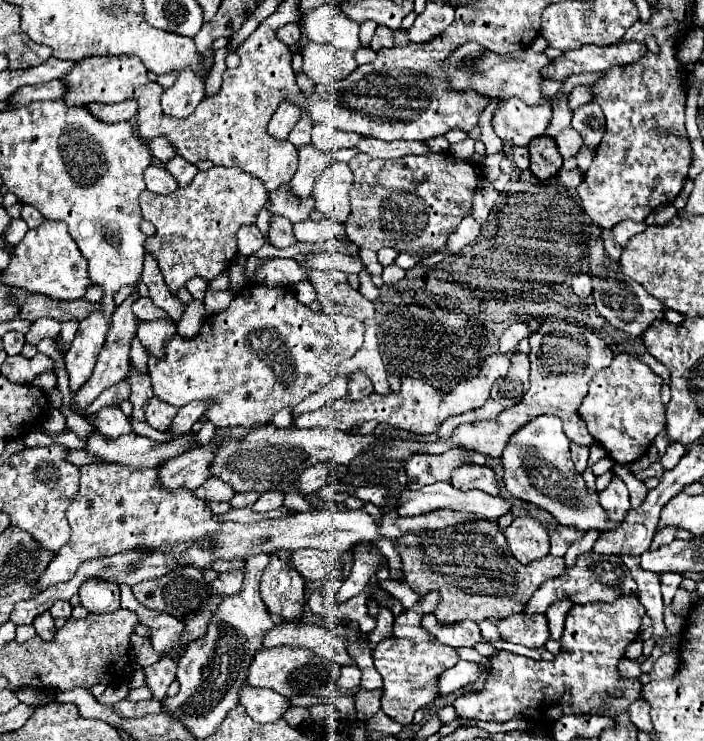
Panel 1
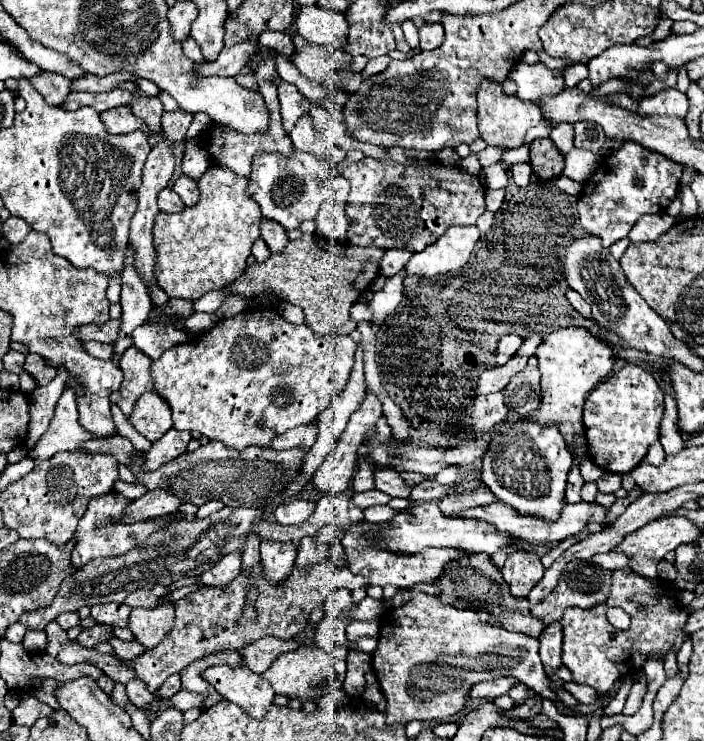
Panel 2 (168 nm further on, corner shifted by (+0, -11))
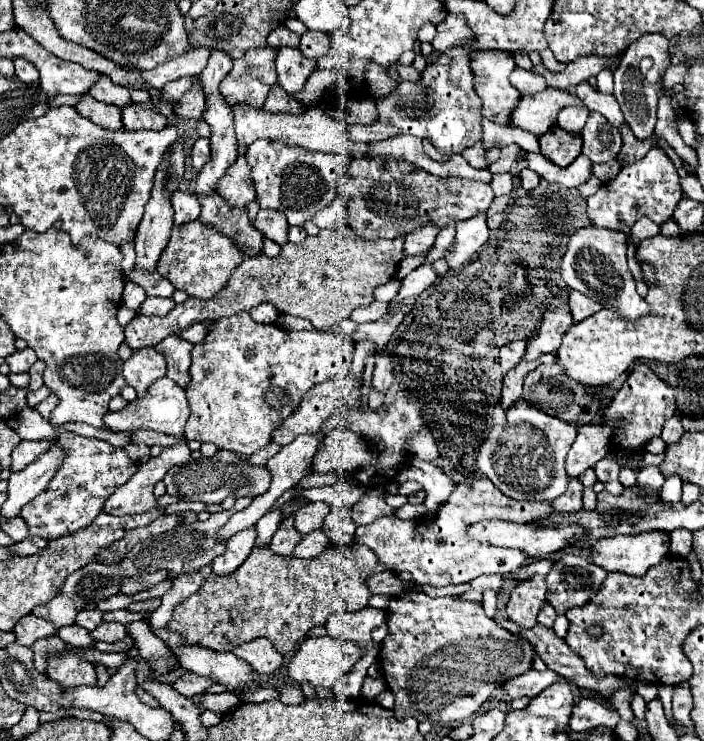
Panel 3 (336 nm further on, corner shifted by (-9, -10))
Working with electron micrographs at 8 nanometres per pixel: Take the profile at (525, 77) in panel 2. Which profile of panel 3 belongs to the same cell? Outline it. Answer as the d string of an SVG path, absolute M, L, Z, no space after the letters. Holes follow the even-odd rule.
M577 58L573 60L571 64L567 64L567 68L563 72L549 72L547 68L543 66L535 66L533 72L535 74L541 74L547 82L547 86L551 88L559 88L559 90L565 90L565 86L575 86L583 80L587 80L589 76L597 76L599 70L603 68L609 68L609 70L615 70L617 68L617 62L613 58Z

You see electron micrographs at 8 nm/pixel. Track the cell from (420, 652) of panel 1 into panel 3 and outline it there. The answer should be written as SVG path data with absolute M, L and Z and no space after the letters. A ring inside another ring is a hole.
M425 592L393 596L387 608L387 626L389 634L381 644L383 656L379 658L383 660L381 668L387 686L395 694L393 712L399 720L413 716L419 722L429 720L437 724L451 724L473 718L483 704L485 692L491 692L493 686L501 686L509 678L525 674L533 668L533 644L501 628L483 612L479 602L461 602L449 596L431 598Z

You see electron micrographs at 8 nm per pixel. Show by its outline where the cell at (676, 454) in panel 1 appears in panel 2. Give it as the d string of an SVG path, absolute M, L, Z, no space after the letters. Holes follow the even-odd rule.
M666 397L666 407L664 407L664 417L660 421L660 443L664 447L664 451L670 453L678 453L684 447L684 439L682 439L682 431L680 427L676 427L676 419L678 419L678 411L676 411L676 403L672 397Z

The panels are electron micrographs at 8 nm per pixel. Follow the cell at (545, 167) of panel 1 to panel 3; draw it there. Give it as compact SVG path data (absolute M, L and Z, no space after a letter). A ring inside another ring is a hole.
M553 126L553 130L539 136L541 154L549 158L553 164L567 168L581 152L581 138L573 134L565 134L559 126Z

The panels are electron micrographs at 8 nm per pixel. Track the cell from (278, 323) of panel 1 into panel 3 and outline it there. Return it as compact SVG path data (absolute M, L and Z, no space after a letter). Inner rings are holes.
M239 312L239 314L233 314L229 318L219 318L215 322L205 322L209 324L209 334L205 338L205 342L201 344L195 344L193 350L191 350L191 368L189 368L189 374L191 374L191 380L189 384L185 386L185 394L187 394L187 402L189 402L189 408L191 408L191 416L187 420L187 426L185 426L185 438L187 440L201 440L201 442L213 442L217 448L223 448L223 450L233 450L237 454L245 454L245 456L251 456L253 452L265 448L267 444L271 444L273 440L273 430L281 426L281 422L293 414L303 396L315 386L315 384L321 384L329 378L335 378L335 376L347 376L349 374L349 368L351 368L351 358L353 358L353 340L351 336L343 336L343 334L337 334L337 332L319 332L319 330L301 330L301 332L293 332L293 330L285 330L277 324L259 324L255 322L249 312Z

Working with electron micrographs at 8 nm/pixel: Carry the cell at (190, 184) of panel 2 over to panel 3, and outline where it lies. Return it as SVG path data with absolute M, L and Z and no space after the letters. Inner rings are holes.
M195 194L199 204L201 204L201 222L211 222L215 224L217 230L233 238L241 248L249 248L249 254L255 256L263 248L263 236L257 228L249 224L247 212L245 210L231 210L225 206L225 200L219 194Z

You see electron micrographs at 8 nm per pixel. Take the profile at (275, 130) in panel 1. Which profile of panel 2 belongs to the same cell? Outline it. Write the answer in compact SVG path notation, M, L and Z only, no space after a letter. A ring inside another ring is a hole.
M282 81L278 85L278 97L280 97L280 107L282 107L282 125L284 125L284 131L290 133L294 123L310 111L312 103L292 85L292 83L286 83Z

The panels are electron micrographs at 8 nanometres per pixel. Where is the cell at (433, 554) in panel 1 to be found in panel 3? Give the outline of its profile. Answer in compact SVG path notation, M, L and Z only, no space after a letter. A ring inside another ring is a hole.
M539 622L527 630L519 628L519 636L529 640L535 646L537 656L547 664L547 668L551 668L559 676L565 676L567 680L573 680L581 688L595 690L601 696L609 696L615 688L631 684L629 680L619 678L619 676L607 676L601 680L593 678L589 674L589 670L585 668L583 660L569 650L565 640L561 640L551 628L543 626Z

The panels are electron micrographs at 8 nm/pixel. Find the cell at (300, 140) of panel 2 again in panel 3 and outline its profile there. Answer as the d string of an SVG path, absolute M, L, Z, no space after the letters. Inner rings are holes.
M275 84L269 90L269 96L267 96L263 108L269 110L269 112L289 112L289 114L295 114L295 116L303 116L307 112L307 106L303 102L291 98L285 90L281 90L279 84Z

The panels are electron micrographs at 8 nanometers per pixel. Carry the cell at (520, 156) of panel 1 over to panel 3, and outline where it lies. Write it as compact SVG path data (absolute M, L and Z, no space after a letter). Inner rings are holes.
M525 168L523 172L521 172L521 186L523 186L523 190L527 190L527 192L531 192L533 188L537 188L539 186L539 176L533 172L533 170L529 170L529 168Z

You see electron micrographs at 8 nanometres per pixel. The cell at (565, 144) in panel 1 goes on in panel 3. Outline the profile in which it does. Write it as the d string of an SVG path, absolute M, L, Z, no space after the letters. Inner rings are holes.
M569 106L569 108L561 110L561 114L559 114L559 118L557 118L557 124L559 124L565 132L577 136L577 134L581 134L581 130L583 130L583 126L585 126L587 116L589 116L589 110L587 110L587 108Z

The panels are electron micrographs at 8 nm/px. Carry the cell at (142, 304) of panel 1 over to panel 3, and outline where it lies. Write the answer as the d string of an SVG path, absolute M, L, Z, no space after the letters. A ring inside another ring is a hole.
M167 336L161 340L155 350L165 356L167 360L167 376L177 382L179 386L185 386L189 382L189 362L191 362L191 348L193 344L179 338L179 336Z

